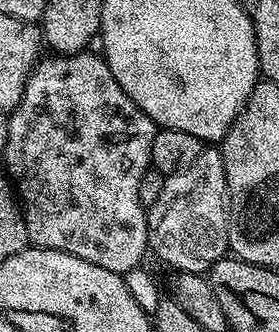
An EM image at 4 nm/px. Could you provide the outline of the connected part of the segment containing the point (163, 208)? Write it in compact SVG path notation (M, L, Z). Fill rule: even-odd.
M206 147L184 171L166 178L160 199L146 214L148 249L178 273L205 274L228 253L228 198L221 148Z

